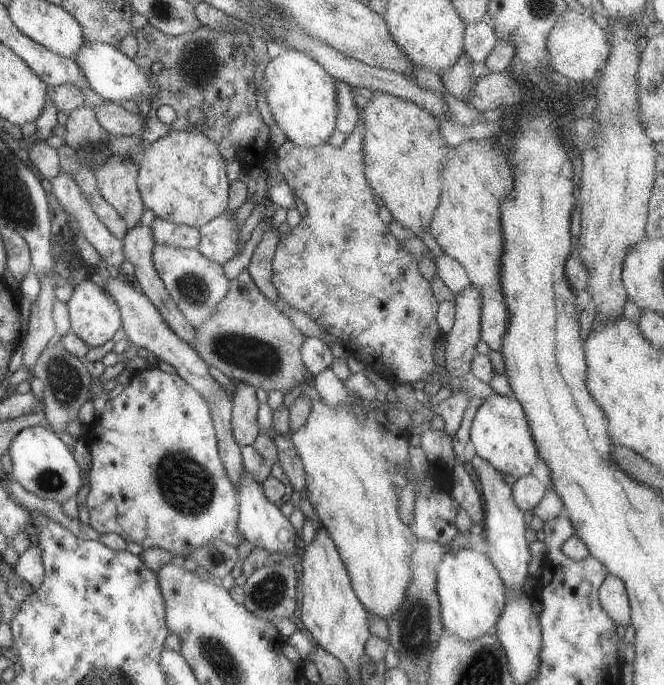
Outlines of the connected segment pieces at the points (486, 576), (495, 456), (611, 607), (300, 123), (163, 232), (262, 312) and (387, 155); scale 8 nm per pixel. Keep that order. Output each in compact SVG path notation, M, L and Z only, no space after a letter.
M454 549L444 554L437 572L437 593L441 602L442 624L446 634L476 640L493 630L506 606L506 591L496 566L474 549Z
M495 393L483 399L470 428L470 441L474 444L476 454L504 475L518 478L530 474L540 460L524 409L520 402L510 395Z
M609 574L599 588L599 599L602 610L619 625L631 624L631 606L628 593L621 578Z
M282 51L280 56L268 59L261 88L266 95L268 108L289 141L298 146L315 147L328 143L336 129L338 88L332 78L318 62L302 52Z
M156 217L152 222L151 229L155 244L196 249L200 242L201 234L198 227L177 225Z
M242 270L229 283L228 292L212 310L212 316L194 328L192 350L206 366L218 368L233 382L242 381L267 393L280 390L286 394L306 378L314 378L300 354L304 334L259 291L248 270Z
M373 92L361 114L365 121L364 174L368 184L374 189L375 194L382 198L394 220L430 242L428 231L432 218L435 217L436 206L439 205L443 168L447 164L453 145L446 144L442 138L437 118L414 102L382 92Z

